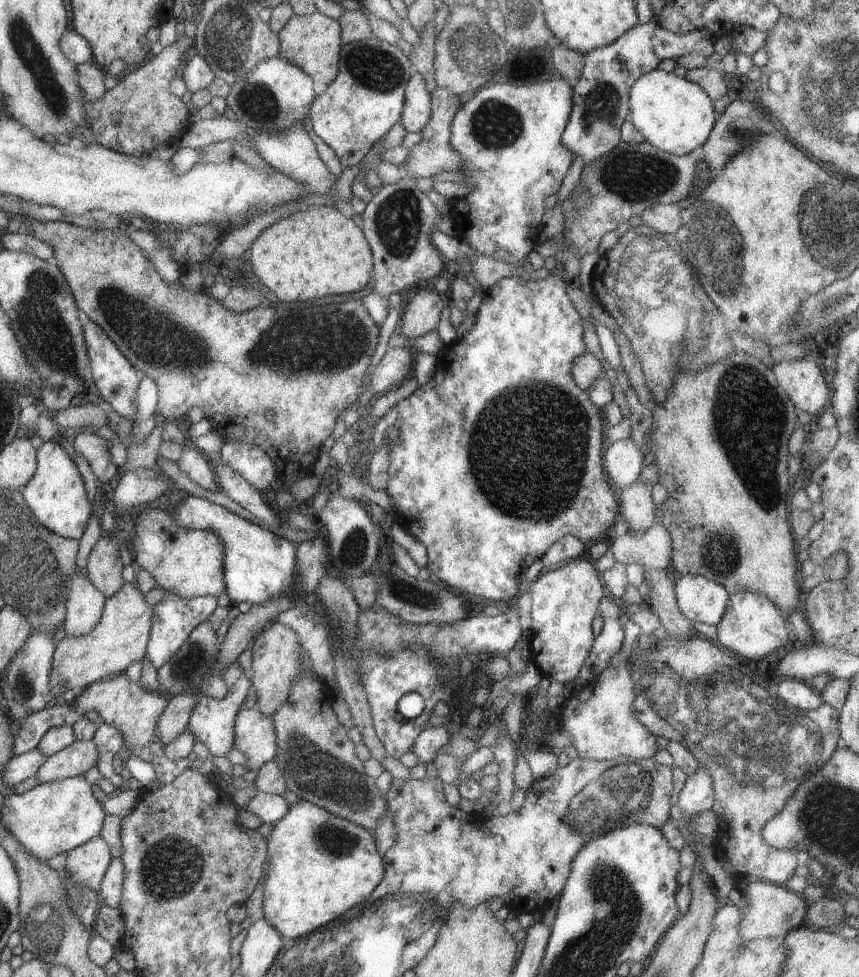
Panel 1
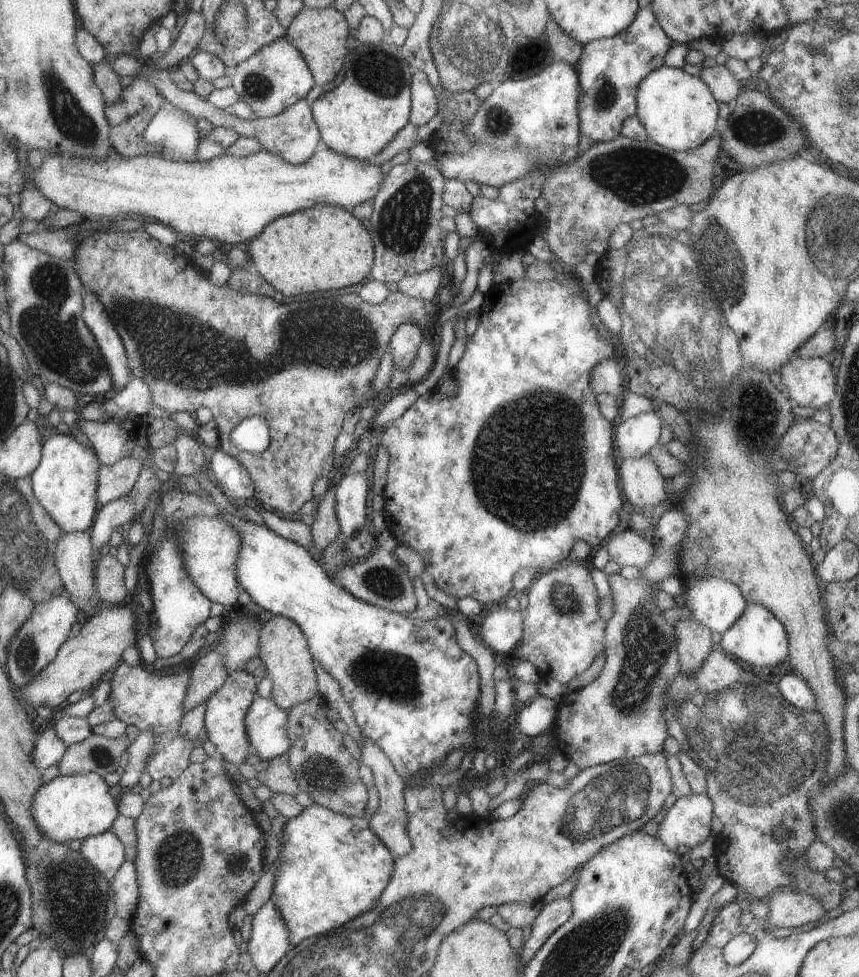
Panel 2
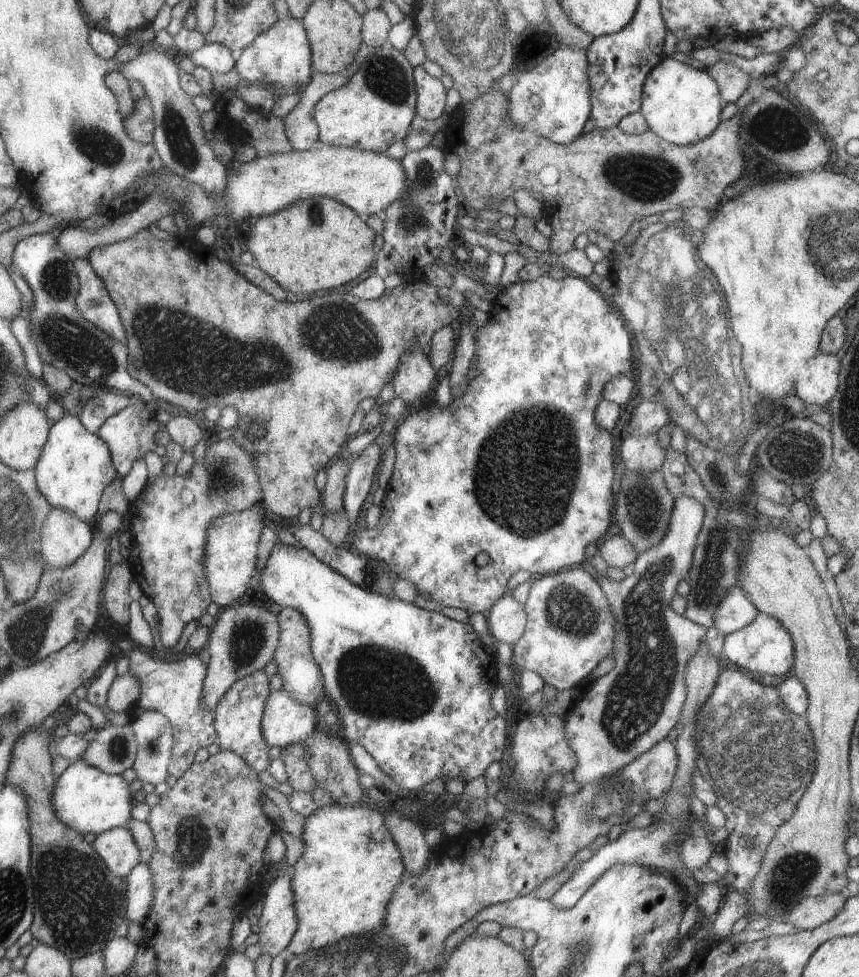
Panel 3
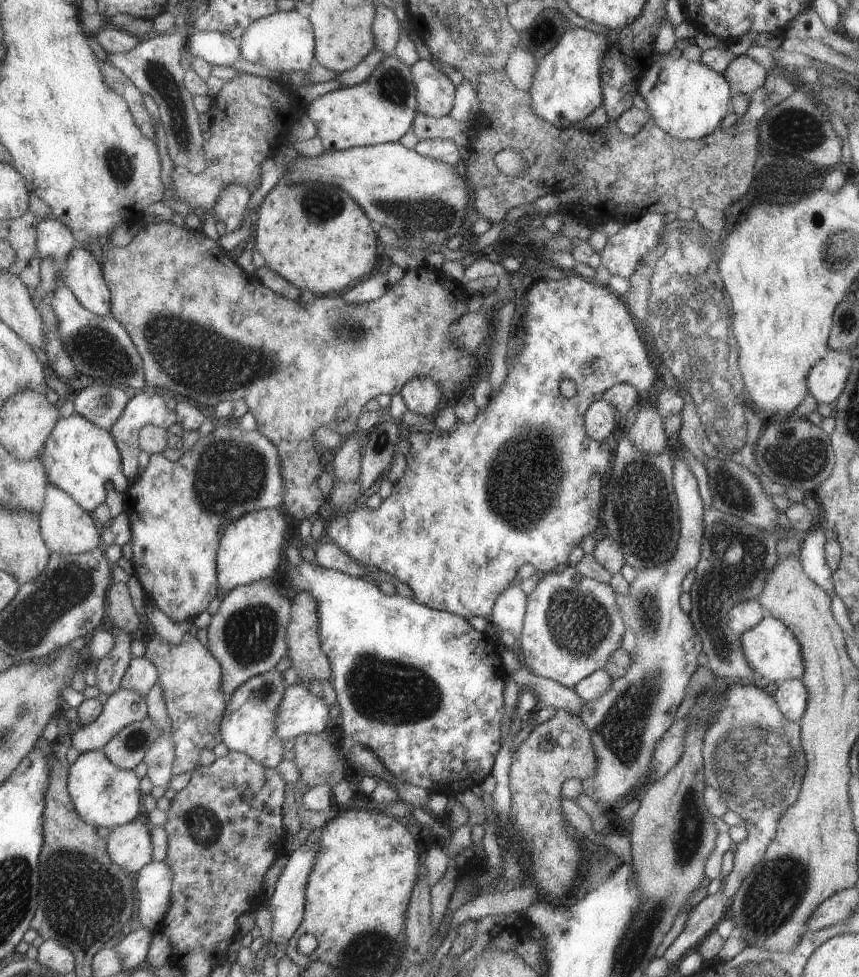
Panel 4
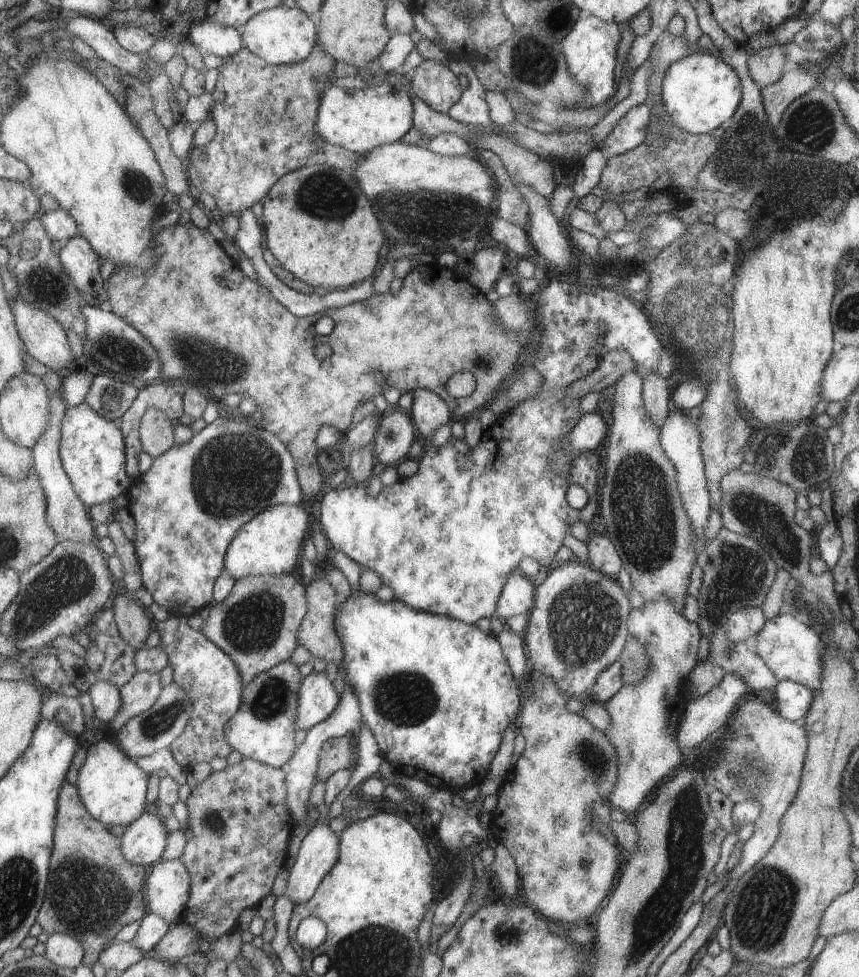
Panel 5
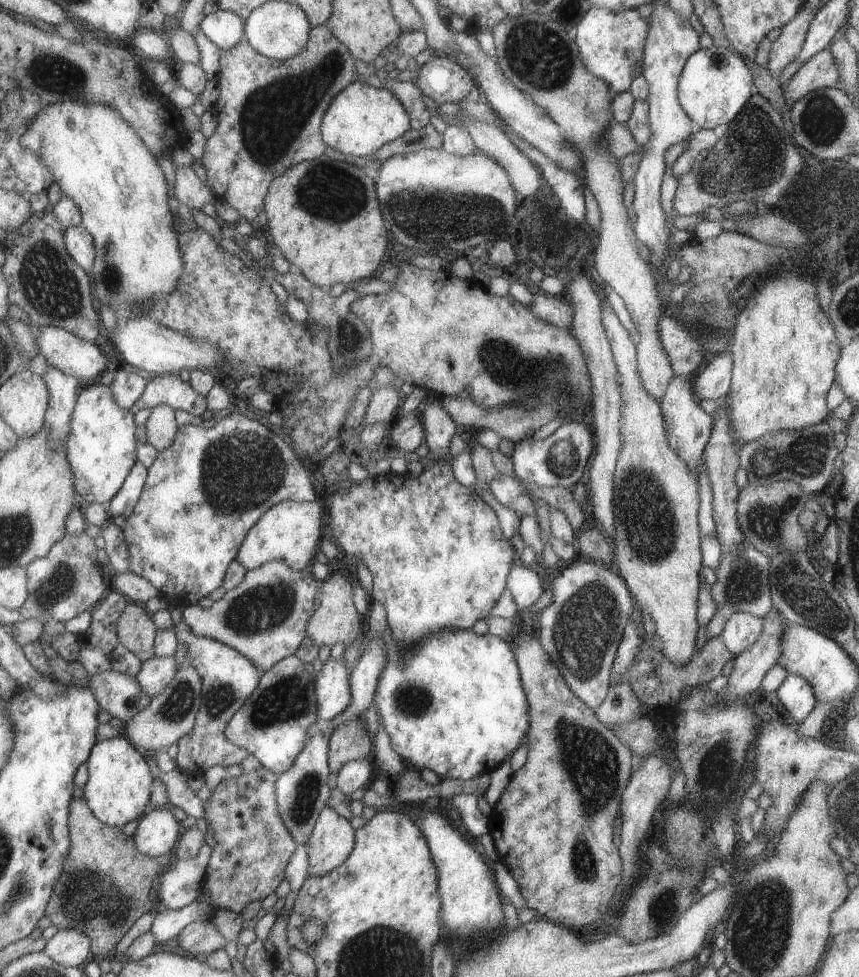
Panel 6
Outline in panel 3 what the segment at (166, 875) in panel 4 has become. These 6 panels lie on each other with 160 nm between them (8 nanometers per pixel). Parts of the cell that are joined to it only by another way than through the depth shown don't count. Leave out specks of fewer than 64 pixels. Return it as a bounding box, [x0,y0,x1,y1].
[123,862,153,925]

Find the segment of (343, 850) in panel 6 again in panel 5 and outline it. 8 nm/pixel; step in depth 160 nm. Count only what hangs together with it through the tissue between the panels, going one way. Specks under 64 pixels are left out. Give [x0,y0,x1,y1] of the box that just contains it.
[283,823,339,905]

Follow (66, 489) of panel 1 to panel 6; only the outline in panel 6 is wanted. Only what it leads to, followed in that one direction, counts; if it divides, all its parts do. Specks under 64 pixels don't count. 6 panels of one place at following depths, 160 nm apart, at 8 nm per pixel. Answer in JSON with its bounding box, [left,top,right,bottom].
[65,385,136,504]

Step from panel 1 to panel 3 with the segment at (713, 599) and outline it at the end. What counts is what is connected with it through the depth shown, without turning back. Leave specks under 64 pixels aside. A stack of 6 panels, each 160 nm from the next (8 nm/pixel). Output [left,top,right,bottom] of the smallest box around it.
[713,588,757,636]

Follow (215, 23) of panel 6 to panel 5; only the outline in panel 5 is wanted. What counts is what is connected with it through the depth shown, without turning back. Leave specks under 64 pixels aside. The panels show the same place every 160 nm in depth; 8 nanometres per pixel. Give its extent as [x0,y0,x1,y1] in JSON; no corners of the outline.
[185,19,243,58]

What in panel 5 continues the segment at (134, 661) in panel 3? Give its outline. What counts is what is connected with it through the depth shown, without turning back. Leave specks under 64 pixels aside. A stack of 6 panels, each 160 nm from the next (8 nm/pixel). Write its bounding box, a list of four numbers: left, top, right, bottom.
[153,615,243,770]

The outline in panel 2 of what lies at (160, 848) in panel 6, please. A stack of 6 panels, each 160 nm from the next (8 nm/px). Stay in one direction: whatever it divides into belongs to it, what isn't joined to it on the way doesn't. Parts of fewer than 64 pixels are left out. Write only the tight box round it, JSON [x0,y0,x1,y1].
[77,830,125,881]

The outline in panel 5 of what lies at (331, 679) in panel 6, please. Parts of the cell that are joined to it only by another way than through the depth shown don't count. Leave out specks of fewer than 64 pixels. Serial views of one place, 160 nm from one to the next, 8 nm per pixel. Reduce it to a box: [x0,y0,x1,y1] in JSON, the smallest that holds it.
[295,672,339,731]

